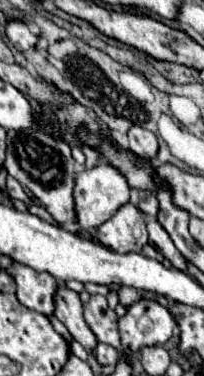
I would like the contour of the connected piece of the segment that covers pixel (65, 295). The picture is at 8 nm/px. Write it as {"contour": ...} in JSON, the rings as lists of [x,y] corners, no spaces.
{"contour":[[[65,283],[57,287],[55,297],[55,317],[69,329],[75,341],[79,341],[87,351],[93,351],[97,345],[97,337],[93,337],[93,331],[89,325],[85,325],[83,317],[83,305],[79,299],[79,293],[71,291]]]}

